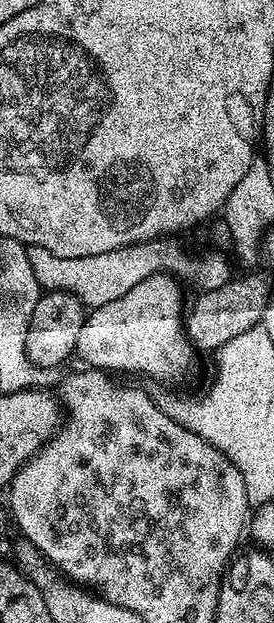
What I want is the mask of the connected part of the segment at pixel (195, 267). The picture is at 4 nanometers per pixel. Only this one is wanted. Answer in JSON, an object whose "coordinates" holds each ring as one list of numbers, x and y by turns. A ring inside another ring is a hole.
{"coordinates":[[163,237,127,245,106,251,100,255,62,257,56,256,44,247,30,247,28,255,34,275,43,290,47,292,71,292,88,309,105,306,120,299,142,280,156,272,165,272,179,280,192,281,200,285,201,292,222,287,232,278,232,271,224,256,214,249,202,251,187,243,183,237]]}

